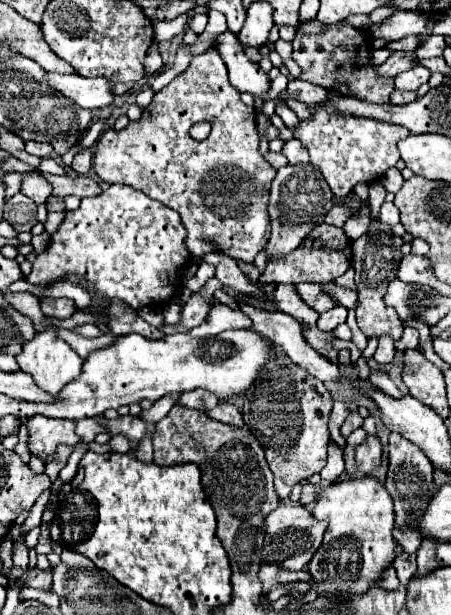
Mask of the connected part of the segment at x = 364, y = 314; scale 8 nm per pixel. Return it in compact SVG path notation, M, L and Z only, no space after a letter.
M371 218L371 226L365 236L357 238L353 242L353 268L355 268L355 284L359 292L359 304L357 304L357 324L363 330L367 338L391 334L393 340L399 340L399 334L403 332L403 322L395 316L395 310L383 302L383 296L387 292L387 286L393 278L397 278L399 262L403 258L401 246L405 244L403 238L393 236L391 228L381 224L379 220Z

